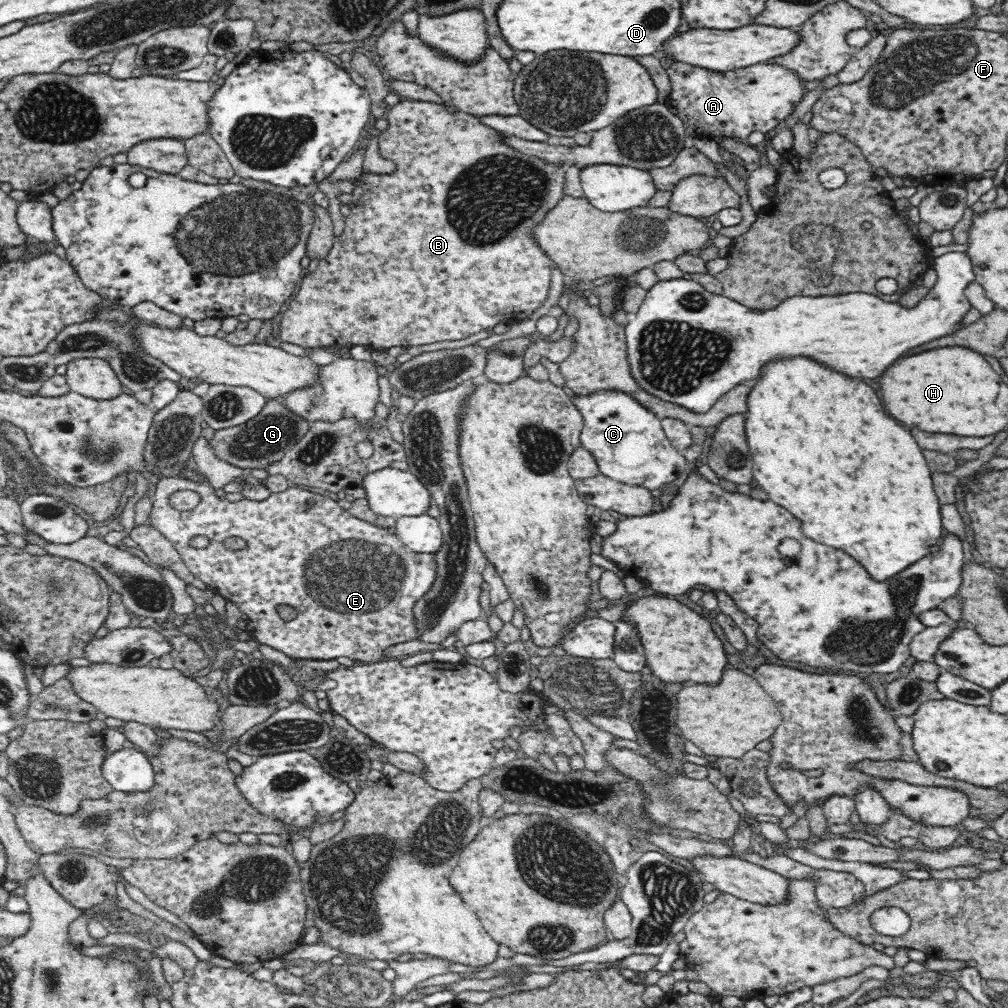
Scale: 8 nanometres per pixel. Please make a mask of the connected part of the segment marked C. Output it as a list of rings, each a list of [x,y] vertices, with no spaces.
[[[596,390],[590,394],[574,394],[570,401],[582,413],[582,430],[580,430],[580,447],[594,457],[600,473],[607,478],[631,486],[644,486],[648,490],[662,488],[686,472],[688,461],[683,452],[676,450],[661,425],[657,414],[642,406],[630,393],[623,390]]]

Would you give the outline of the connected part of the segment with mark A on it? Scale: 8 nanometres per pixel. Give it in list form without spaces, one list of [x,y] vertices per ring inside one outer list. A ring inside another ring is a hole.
[[[673,62],[667,73],[670,94],[664,105],[682,119],[687,134],[693,137],[745,139],[756,130],[767,133],[792,112],[804,94],[803,80],[792,71],[768,62],[726,72]]]

